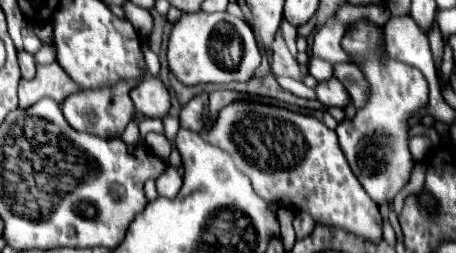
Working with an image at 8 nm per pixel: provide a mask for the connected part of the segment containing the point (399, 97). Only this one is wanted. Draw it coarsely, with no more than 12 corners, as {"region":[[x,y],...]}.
{"region":[[354,22],[342,46],[372,94],[336,128],[376,204],[408,184],[406,122],[428,104],[422,72],[378,58],[382,28]]}

